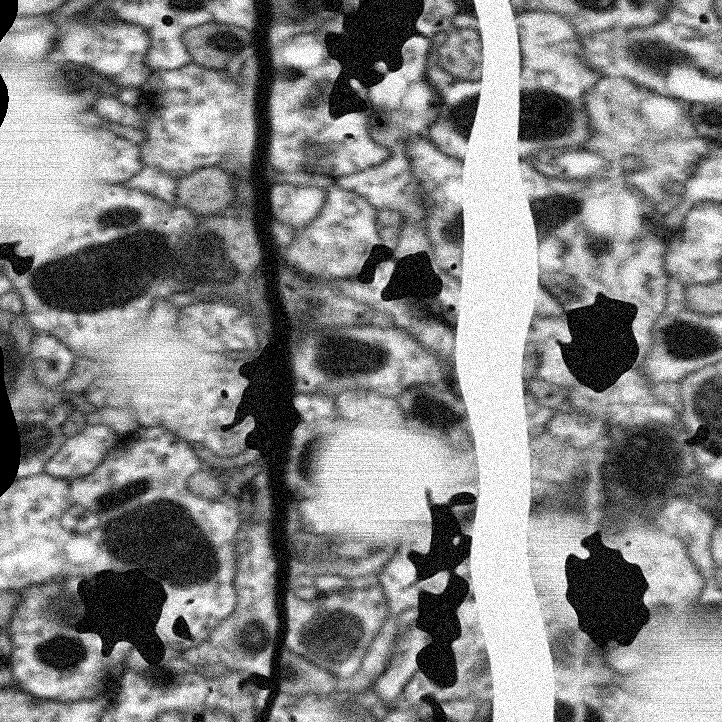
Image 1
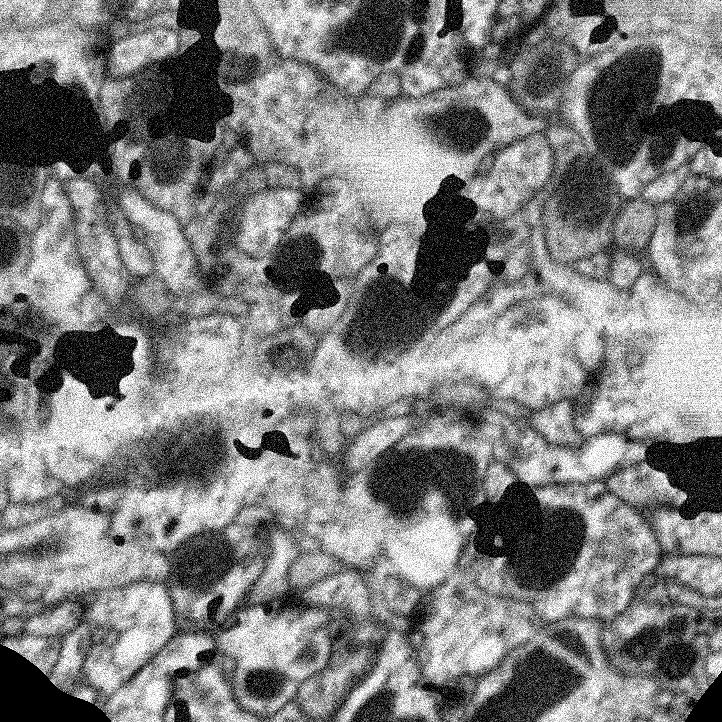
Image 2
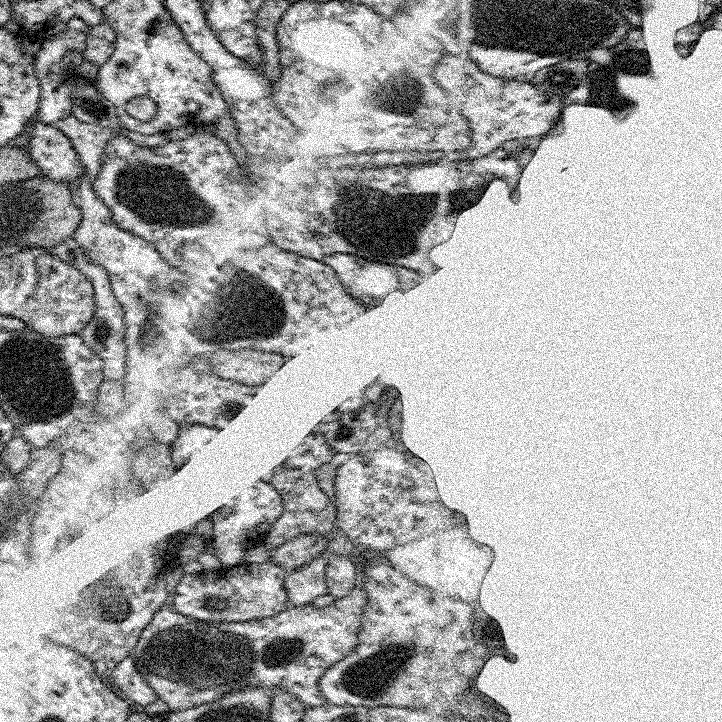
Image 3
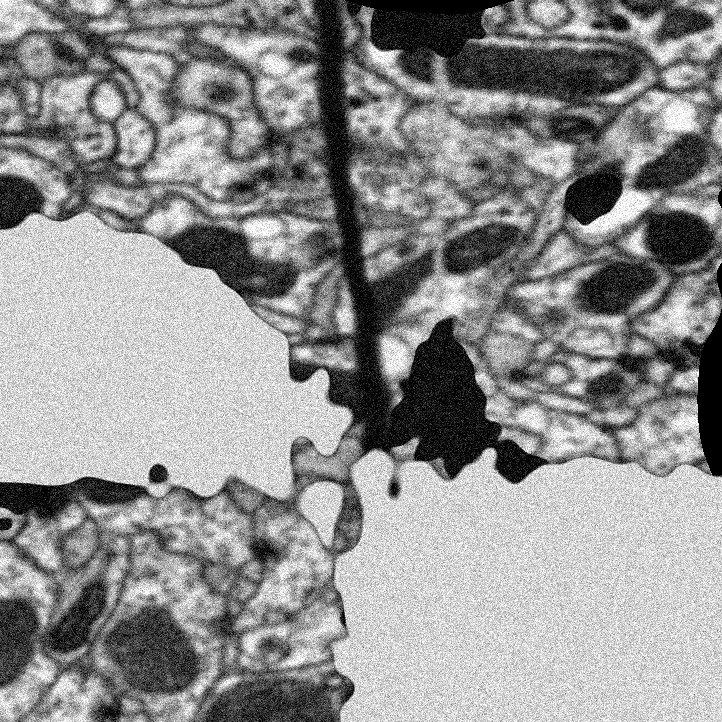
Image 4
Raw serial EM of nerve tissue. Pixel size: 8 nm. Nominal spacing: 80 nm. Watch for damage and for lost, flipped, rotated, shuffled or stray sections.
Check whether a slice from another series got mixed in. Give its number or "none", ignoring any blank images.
none

